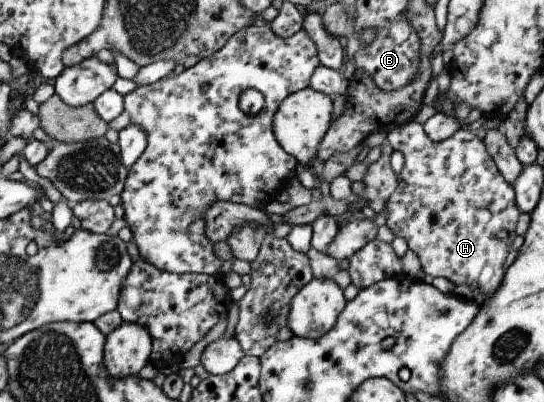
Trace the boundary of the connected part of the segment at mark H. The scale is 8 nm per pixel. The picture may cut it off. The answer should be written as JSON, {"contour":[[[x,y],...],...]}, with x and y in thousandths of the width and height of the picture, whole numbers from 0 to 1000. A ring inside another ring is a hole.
{"contour":[[[754,303],[752,308],[743,308],[737,318],[721,323],[713,331],[710,351],[722,366],[724,373],[739,376],[743,386],[743,415],[739,425],[730,435],[732,438],[732,465],[728,475],[713,493],[710,510],[702,527],[710,530],[710,560],[721,570],[724,590],[739,590],[746,597],[752,619],[757,619],[761,629],[768,637],[772,654],[776,659],[778,674],[794,684],[794,689],[820,689],[831,699],[838,711],[842,706],[853,706],[871,719],[877,719],[881,726],[886,726],[895,744],[901,736],[910,731],[912,719],[919,714],[919,706],[925,704],[925,689],[928,682],[926,652],[930,649],[930,637],[941,609],[941,600],[950,587],[949,562],[954,535],[958,525],[952,520],[952,512],[947,502],[947,475],[945,468],[932,453],[932,445],[919,430],[919,423],[914,418],[912,405],[903,393],[903,386],[893,371],[888,346],[881,346],[875,328],[853,326],[846,318],[831,341],[825,341],[822,348],[811,353],[796,353],[783,333],[776,308],[767,303]],[[875,520],[897,520],[904,530],[904,542],[899,552],[888,555],[879,552],[871,530]]]}

